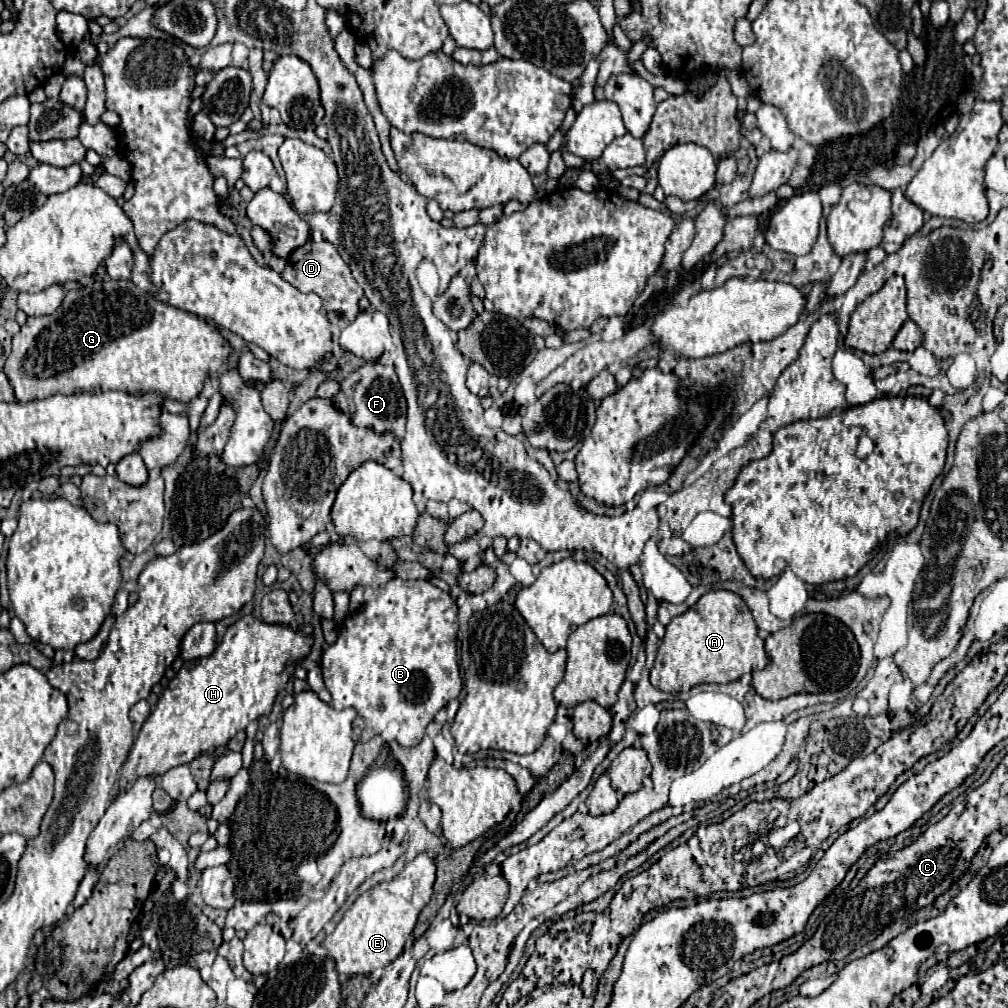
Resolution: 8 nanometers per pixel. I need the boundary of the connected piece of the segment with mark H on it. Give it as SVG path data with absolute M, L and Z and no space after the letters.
M252 615L238 619L212 655L186 661L168 683L128 753L118 787L128 789L136 777L156 777L176 765L190 763L202 751L226 745L250 721L270 715L278 691L284 689L298 659L308 657L312 643L312 625L292 629L260 619L254 625Z

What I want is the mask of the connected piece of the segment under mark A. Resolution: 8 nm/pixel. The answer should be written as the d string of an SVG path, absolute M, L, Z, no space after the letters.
M718 589L702 595L686 613L666 625L650 683L666 693L682 693L700 683L730 683L768 665L754 617L738 593Z

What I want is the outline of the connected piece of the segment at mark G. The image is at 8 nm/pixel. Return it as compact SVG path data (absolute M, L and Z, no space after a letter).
M122 281L122 285L116 285L116 293L110 295L106 295L102 287L94 289L92 285L68 291L56 313L48 317L28 317L20 333L14 335L12 353L4 365L4 373L14 387L18 403L46 399L56 393L98 391L126 391L136 395L160 393L162 397L190 403L200 395L204 381L210 377L210 371L212 377L220 377L230 369L230 353L230 343L216 327L194 313L164 305L150 293L138 289L132 281Z

